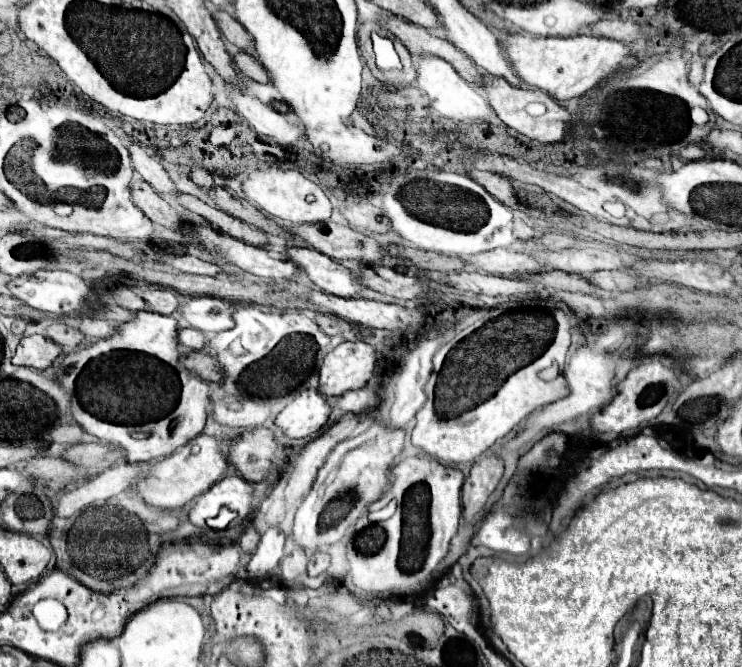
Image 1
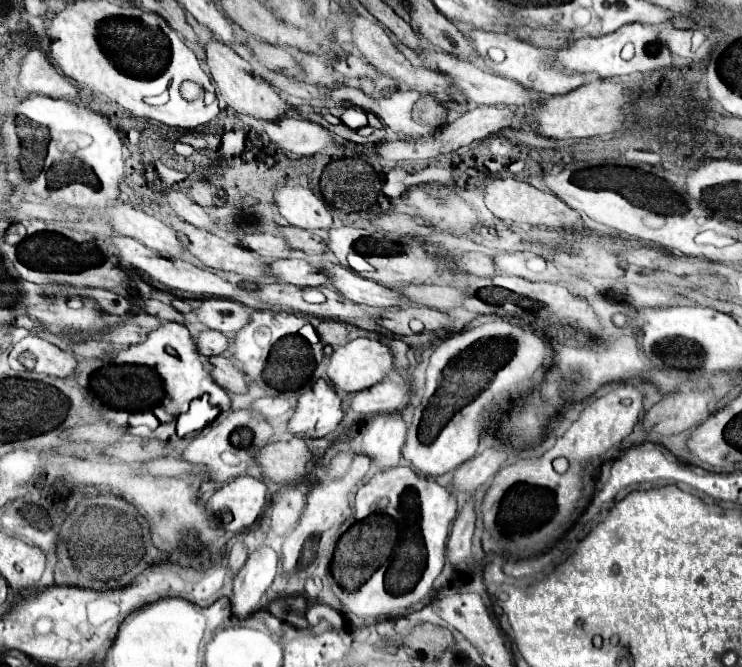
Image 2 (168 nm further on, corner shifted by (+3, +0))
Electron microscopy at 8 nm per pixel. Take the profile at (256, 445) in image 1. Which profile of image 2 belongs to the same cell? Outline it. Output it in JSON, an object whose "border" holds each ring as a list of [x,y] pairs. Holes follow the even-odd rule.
{"border":[[[294,437],[286,443],[266,445],[258,457],[264,475],[274,483],[302,481],[308,475],[312,461],[314,453],[302,437]]]}

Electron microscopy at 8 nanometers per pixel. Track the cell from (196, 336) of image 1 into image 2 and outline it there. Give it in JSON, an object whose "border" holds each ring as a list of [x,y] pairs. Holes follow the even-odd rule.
{"border":[[[204,331],[200,337],[198,337],[198,351],[206,357],[212,357],[212,355],[220,355],[224,353],[226,349],[230,347],[230,339],[218,331]]]}

